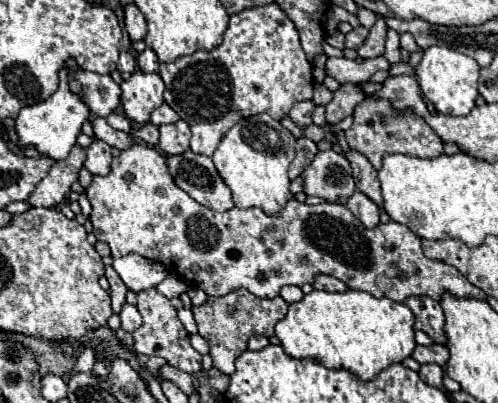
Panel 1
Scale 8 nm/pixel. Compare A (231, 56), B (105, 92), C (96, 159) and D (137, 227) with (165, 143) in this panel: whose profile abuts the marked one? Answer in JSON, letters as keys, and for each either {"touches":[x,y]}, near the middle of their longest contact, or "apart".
{"A":{"touches":[189,128]},"B":"apart","C":"apart","D":{"touches":[160,150]}}

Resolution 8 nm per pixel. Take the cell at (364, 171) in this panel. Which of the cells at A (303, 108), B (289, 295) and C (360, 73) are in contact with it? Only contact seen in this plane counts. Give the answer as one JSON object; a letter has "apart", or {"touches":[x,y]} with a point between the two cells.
{"A":"apart","B":"apart","C":"apart"}

